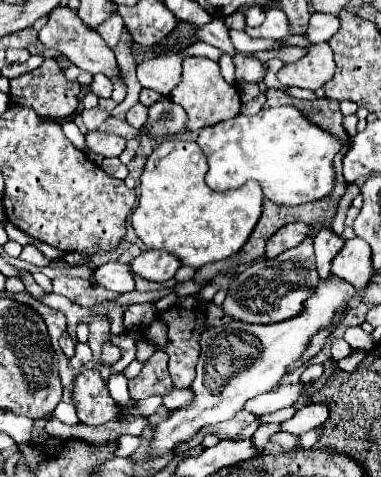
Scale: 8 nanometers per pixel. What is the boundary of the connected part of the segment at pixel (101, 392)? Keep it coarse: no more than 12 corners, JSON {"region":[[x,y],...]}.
{"region":[[98,370],[74,378],[72,400],[82,424],[122,416]]}

